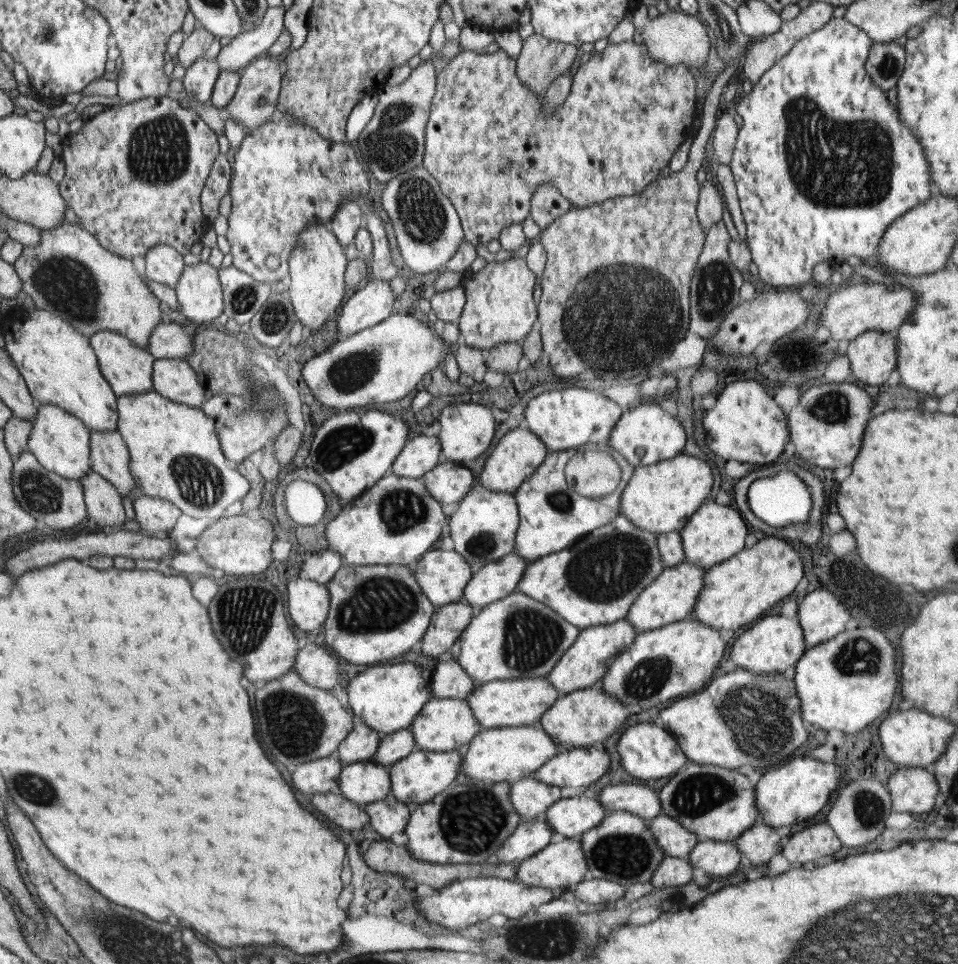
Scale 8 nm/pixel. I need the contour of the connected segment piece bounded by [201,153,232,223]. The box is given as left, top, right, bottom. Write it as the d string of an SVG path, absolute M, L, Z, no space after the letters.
M222 153L217 156L213 171L210 172L209 179L206 180L206 187L201 192L205 215L210 217L212 223L218 218L220 200L229 193L230 177L232 177L230 160Z

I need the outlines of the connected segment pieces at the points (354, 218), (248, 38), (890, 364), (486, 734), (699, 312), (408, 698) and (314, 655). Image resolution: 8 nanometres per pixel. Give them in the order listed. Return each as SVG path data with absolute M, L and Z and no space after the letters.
M346 199L336 214L330 220L332 232L338 237L342 245L350 246L354 242L356 233L360 228L362 212L356 200Z
M284 5L269 7L259 26L243 30L241 35L232 38L230 44L219 48L216 62L220 66L220 74L226 70L241 72L254 59L266 54L285 29L285 11Z
M869 330L849 342L850 376L870 385L880 385L888 380L897 368L897 335L895 332Z
M540 724L482 728L480 734L464 748L462 772L476 780L513 783L533 776L560 751L552 736Z
M718 221L710 227L709 236L705 248L699 255L695 275L691 278L691 313L689 333L696 333L702 338L708 339L725 322L733 308L740 304L740 286L744 284L744 278L740 278L740 271L730 262L729 247L732 237L724 225L724 221Z
M399 660L398 662L388 662L386 666L374 666L374 668L364 670L362 674L358 674L356 678L350 680L346 690L344 688L342 690L346 692L347 701L354 716L357 716L358 720L366 726L385 736L412 726L416 722L414 718L421 714L420 710L424 710L425 704L432 698L431 684L428 684L428 678L422 678L422 671L410 662Z
M306 644L298 651L295 671L306 684L322 690L332 690L338 680L338 662L324 650L324 646Z

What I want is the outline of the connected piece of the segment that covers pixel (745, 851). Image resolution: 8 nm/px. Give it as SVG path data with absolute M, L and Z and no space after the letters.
M759 822L734 840L742 856L746 856L752 865L760 868L777 854L782 854L784 840L776 828Z

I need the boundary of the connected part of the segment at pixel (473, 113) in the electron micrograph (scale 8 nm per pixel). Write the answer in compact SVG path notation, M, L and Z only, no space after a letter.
M620 42L610 45L603 52L594 52L586 62L575 66L573 70L573 82L568 99L564 105L560 105L556 111L546 115L546 109L542 107L542 96L537 96L522 83L517 74L517 59L509 57L506 52L499 50L493 54L480 54L474 50L464 50L442 70L437 76L437 92L430 105L429 124L427 124L425 140L425 156L423 164L432 176L438 176L442 180L442 188L450 192L450 200L454 208L458 209L461 224L464 228L464 239L474 246L486 245L490 240L499 238L506 227L521 224L532 213L532 198L534 191L542 184L552 184L558 187L564 198L567 198L574 207L588 207L603 200L613 199L617 196L632 196L641 193L655 179L659 177L660 170L668 166L674 152L680 148L680 144L690 136L692 124L694 124L694 106L696 106L696 82L692 78L693 71L682 64L666 65L650 58L644 44L635 42Z

